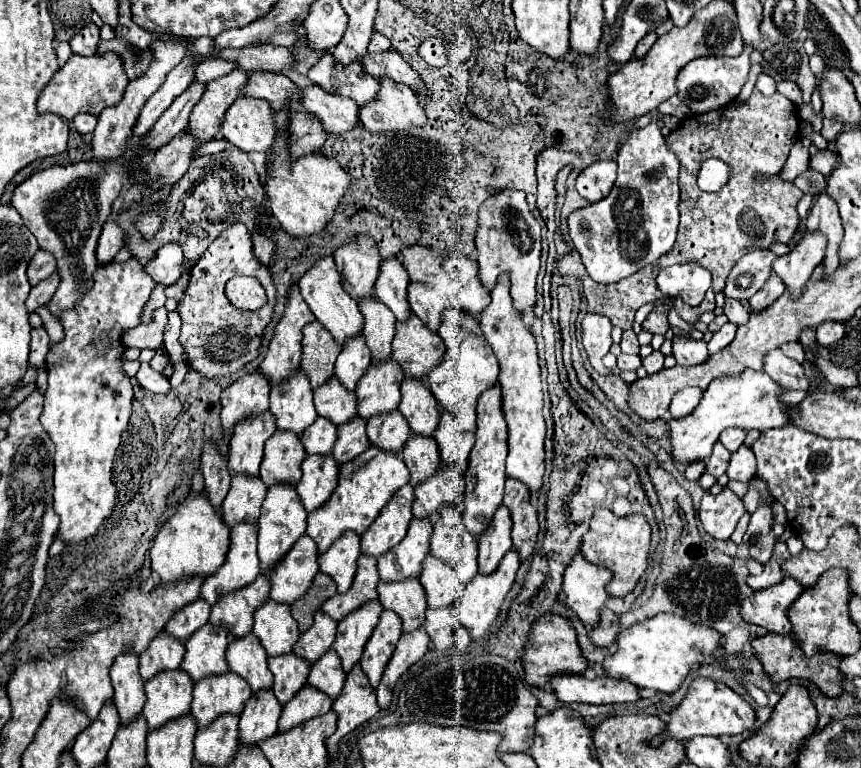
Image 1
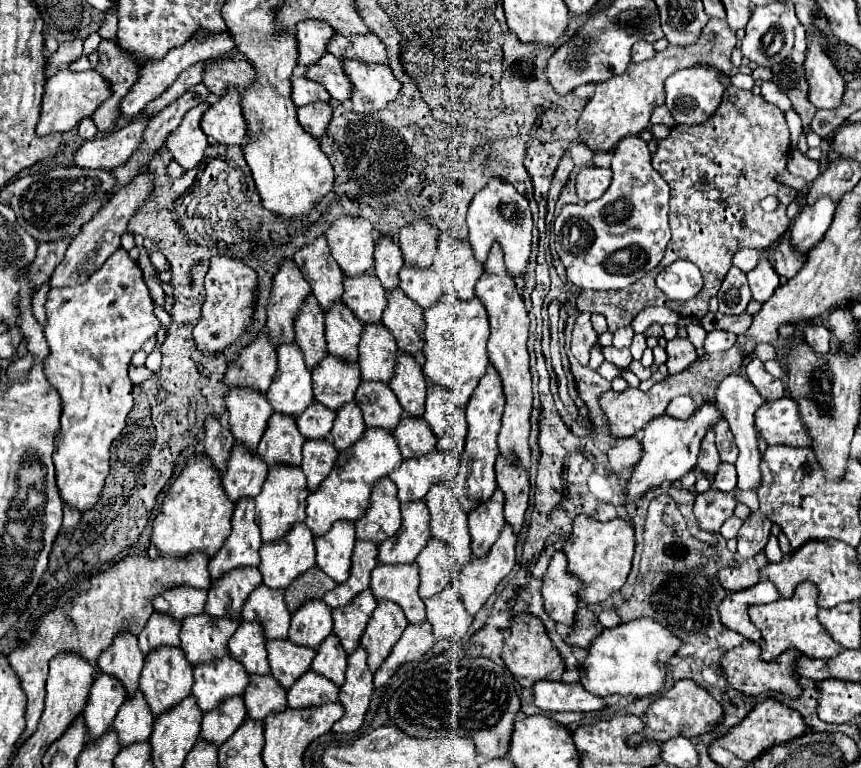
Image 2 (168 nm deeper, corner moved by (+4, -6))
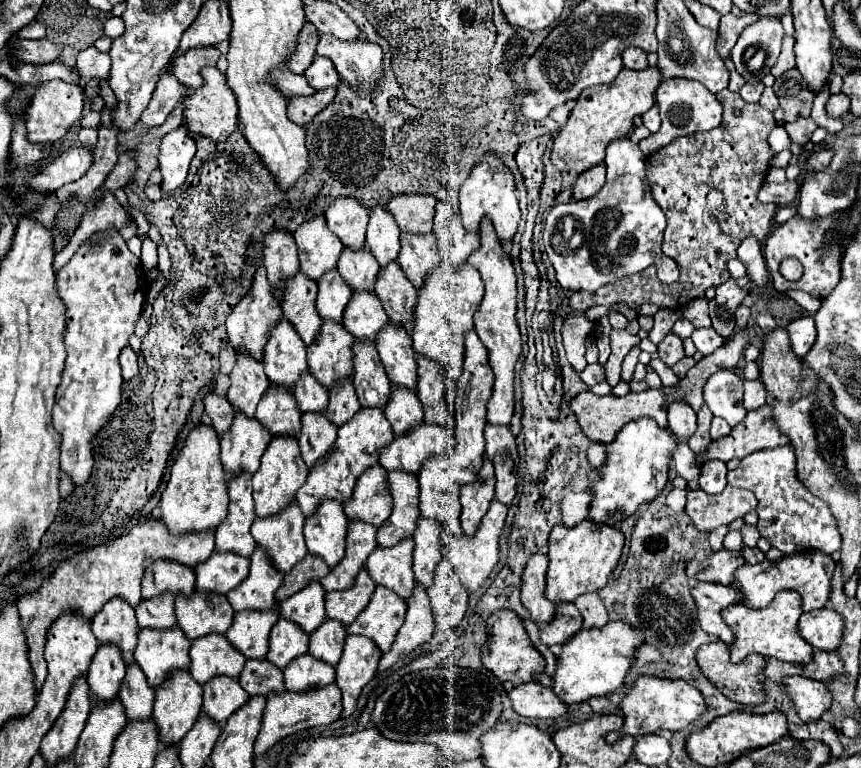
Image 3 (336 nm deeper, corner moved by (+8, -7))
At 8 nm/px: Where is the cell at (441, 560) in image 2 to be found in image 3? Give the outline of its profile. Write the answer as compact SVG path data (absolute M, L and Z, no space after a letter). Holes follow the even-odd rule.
M421 518L419 528L413 536L415 540L415 550L413 550L413 572L415 580L423 586L429 588L433 584L433 574L435 568L439 566L443 558L443 542L441 542L441 526L435 520Z

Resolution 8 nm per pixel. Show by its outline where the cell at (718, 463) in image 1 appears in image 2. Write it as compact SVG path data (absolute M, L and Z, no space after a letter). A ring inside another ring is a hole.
M713 429L707 431L705 439L701 441L701 451L699 451L699 463L697 467L703 469L705 473L717 473L717 465L721 463L719 459L719 453L717 453L717 447L715 447L715 433Z

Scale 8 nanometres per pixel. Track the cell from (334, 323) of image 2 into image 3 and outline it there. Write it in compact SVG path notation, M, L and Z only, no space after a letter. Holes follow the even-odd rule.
M337 270L325 274L319 282L319 296L317 296L317 312L323 320L331 320L343 324L343 312L349 304L351 292L349 286L341 280Z

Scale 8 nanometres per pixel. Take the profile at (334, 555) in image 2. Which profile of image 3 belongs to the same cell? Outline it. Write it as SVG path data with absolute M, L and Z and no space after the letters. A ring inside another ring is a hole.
M323 502L317 514L305 522L305 544L315 556L321 556L329 568L335 568L345 556L345 536L349 520L341 502Z

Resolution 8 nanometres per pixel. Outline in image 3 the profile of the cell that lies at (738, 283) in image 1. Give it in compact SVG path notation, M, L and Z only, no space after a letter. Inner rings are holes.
M727 280L717 288L715 298L709 302L709 314L713 320L713 328L725 336L727 340L735 334L735 310L741 306L749 292L737 286L735 280Z

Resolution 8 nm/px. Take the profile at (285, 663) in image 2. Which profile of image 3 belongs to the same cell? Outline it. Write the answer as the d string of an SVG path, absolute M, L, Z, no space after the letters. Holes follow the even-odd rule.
M279 618L269 634L267 660L275 664L279 670L285 670L285 666L291 660L307 654L307 650L309 650L309 636L305 636L305 632L297 624Z

